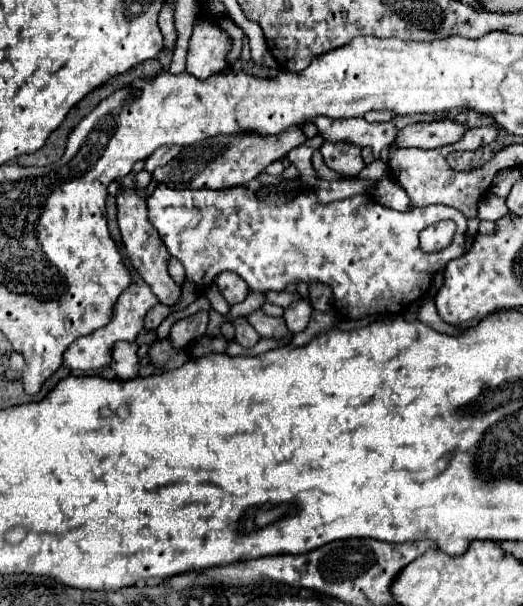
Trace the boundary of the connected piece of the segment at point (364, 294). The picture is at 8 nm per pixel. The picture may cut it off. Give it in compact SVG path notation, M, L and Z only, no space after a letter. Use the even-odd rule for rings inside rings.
M159 183L147 199L147 211L149 221L157 229L167 251L183 263L187 279L199 289L209 287L213 283L213 277L223 271L237 273L243 281L247 281L251 291L259 293L265 293L269 289L283 291L291 283L325 283L333 289L337 311L347 319L401 313L407 307L407 301L417 301L429 289L431 277L437 271L445 269L451 259L461 257L467 249L467 217L457 209L445 205L427 205L413 207L401 213L383 207L369 195L355 195L325 205L319 203L317 193L311 189L311 193L299 193L295 199L283 205L275 205L261 201L257 197L257 191L251 191L243 185L219 191L179 191ZM441 219L451 219L457 223L455 241L439 253L421 251L419 233Z

